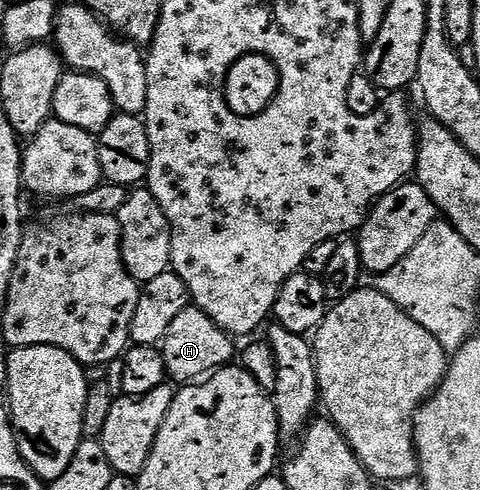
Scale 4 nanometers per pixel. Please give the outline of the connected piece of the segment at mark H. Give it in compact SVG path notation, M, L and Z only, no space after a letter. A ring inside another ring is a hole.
M190 305L182 309L182 313L178 313L178 318L171 323L162 344L168 379L176 385L187 385L229 366L235 360L232 358L238 355L238 347L236 351L232 343L235 343L233 336L223 331L201 307Z

